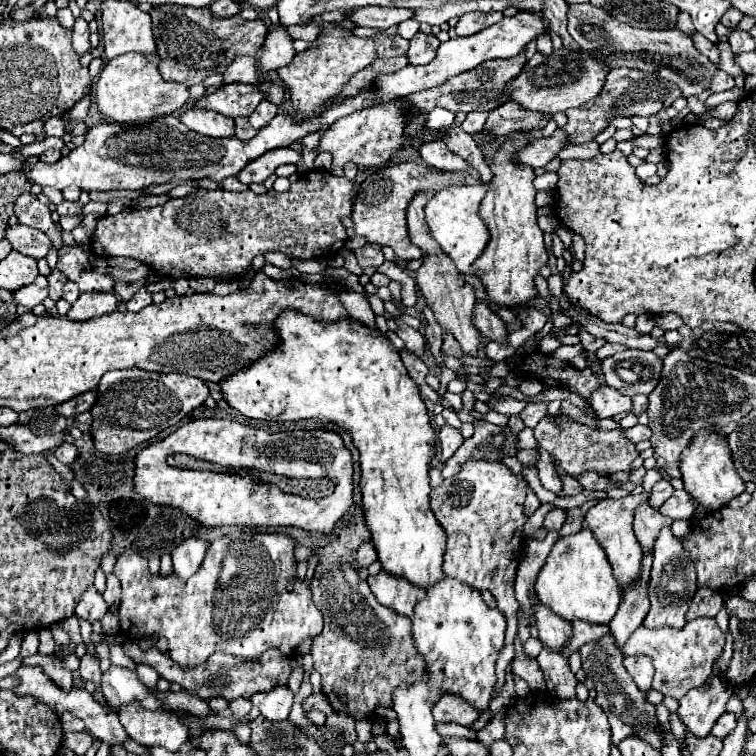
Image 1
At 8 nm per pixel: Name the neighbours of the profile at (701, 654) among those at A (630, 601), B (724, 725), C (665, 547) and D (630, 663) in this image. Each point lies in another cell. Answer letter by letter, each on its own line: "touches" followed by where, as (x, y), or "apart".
A: touches (631, 635)
B: apart
C: touches (665, 626)
D: touches (650, 663)

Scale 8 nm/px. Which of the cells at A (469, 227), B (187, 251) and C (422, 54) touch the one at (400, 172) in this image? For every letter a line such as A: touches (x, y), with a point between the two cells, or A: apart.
A: touches (457, 185)
B: touches (352, 205)
C: apart

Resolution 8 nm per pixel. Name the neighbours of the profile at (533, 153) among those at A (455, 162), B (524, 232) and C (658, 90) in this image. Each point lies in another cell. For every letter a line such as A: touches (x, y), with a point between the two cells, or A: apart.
A: apart
B: touches (517, 163)
C: touches (566, 135)

